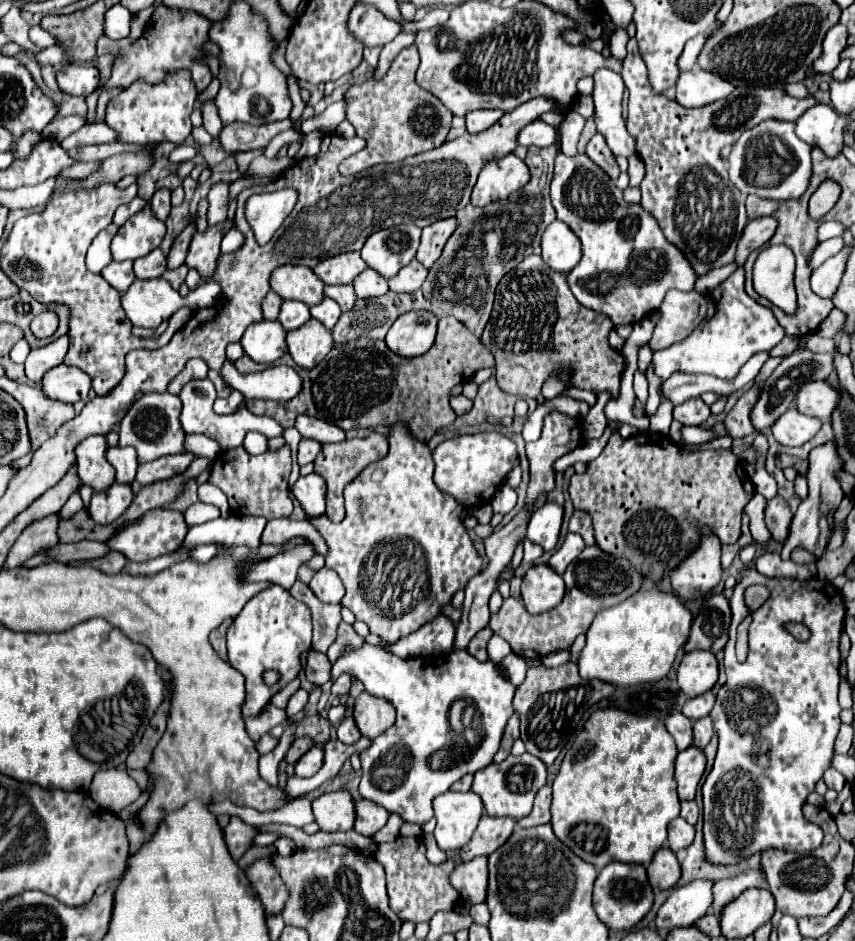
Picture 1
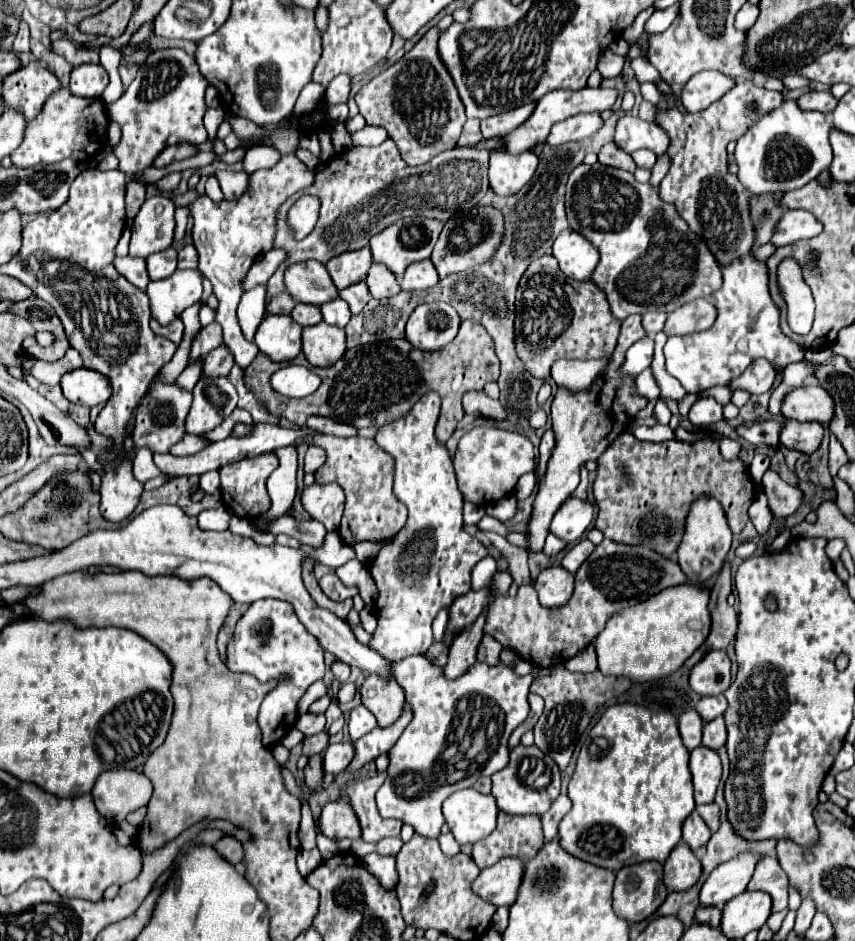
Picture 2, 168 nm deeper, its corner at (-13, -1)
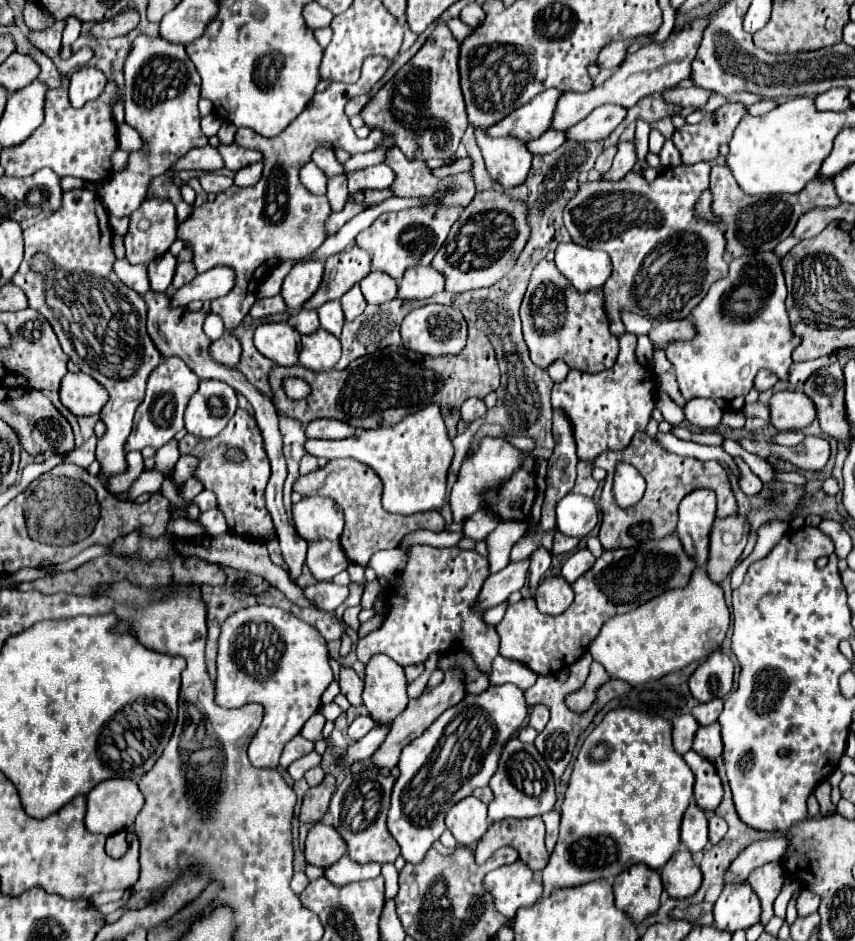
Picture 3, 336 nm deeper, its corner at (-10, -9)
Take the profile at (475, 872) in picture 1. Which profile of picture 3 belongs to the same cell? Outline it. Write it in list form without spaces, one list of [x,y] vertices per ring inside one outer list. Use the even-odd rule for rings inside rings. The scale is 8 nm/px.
[[[520,860],[488,872],[484,888],[490,890],[496,910],[506,918],[514,918],[518,908],[532,906],[542,896],[542,882],[536,882],[534,872]]]

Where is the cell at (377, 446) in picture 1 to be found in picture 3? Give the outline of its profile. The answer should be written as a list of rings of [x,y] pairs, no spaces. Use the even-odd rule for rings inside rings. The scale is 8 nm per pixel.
[[[354,458],[330,460],[324,468],[314,470],[306,476],[298,476],[298,480],[294,482],[294,492],[302,496],[326,496],[342,506],[344,516],[346,516],[346,526],[344,526],[344,534],[340,542],[342,542],[346,556],[354,564],[360,564],[362,568],[368,566],[368,560],[372,558],[374,552],[396,548],[402,542],[402,538],[414,530],[426,528],[426,530],[442,532],[446,528],[446,522],[440,516],[440,512],[422,512],[414,516],[398,516],[398,514],[386,512],[380,502],[382,480],[370,466]]]

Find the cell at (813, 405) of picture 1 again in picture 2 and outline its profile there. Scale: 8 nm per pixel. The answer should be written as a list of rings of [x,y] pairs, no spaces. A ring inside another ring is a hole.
[[[821,386],[795,388],[783,400],[781,412],[785,418],[801,420],[801,422],[821,422],[829,424],[835,412],[833,398]]]

